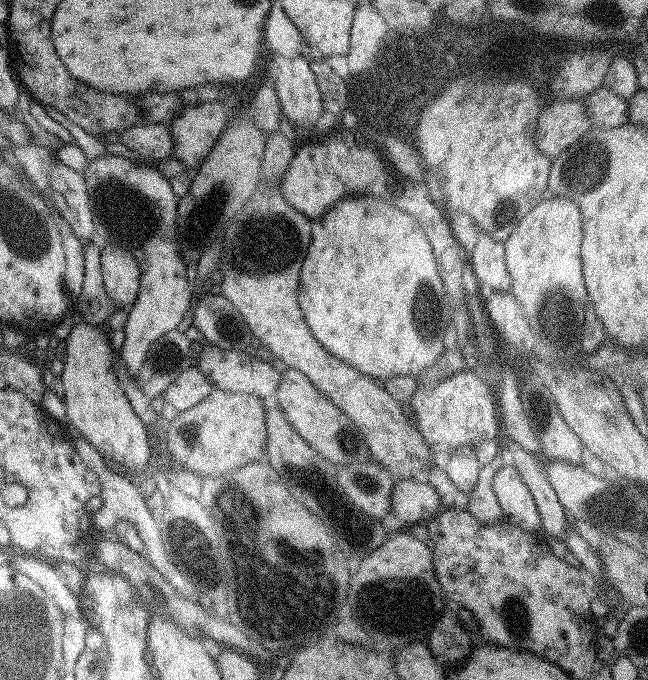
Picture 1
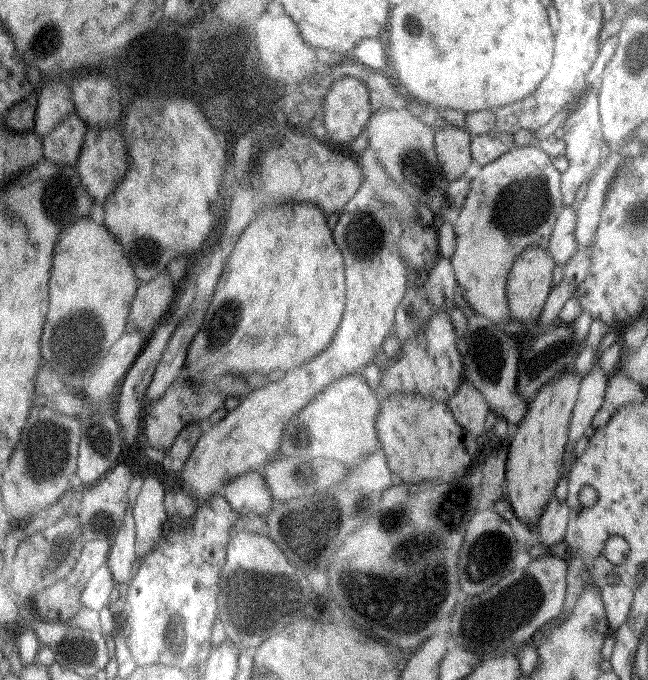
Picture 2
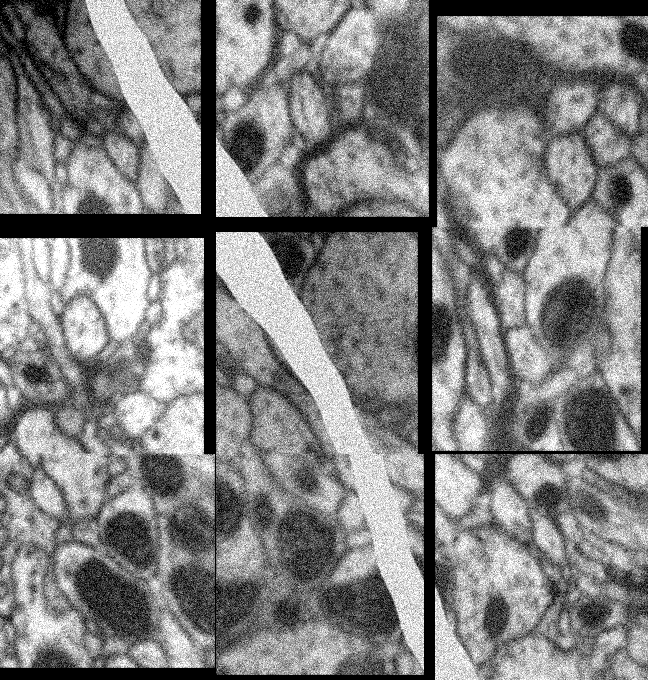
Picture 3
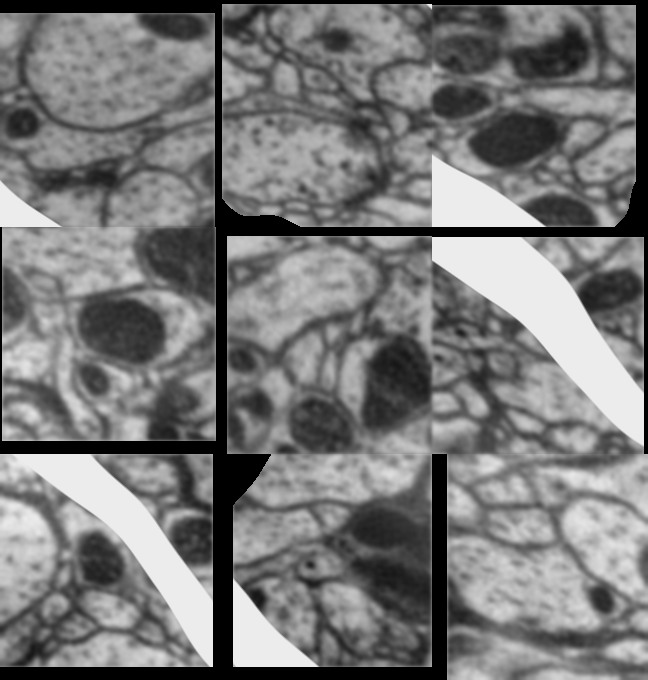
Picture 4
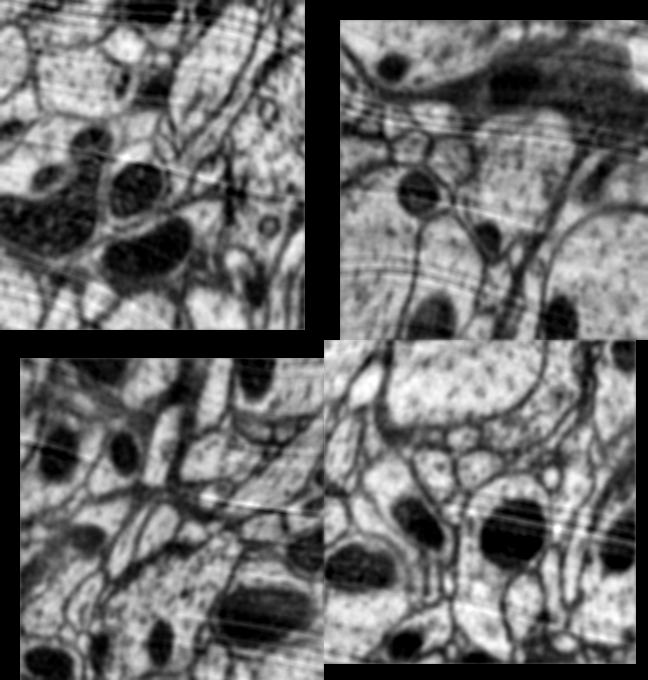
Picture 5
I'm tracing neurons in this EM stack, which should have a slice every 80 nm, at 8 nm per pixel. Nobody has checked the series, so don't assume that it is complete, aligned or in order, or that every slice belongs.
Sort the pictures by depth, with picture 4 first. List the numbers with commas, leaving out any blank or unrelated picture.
4, 3, 2, 5, 1

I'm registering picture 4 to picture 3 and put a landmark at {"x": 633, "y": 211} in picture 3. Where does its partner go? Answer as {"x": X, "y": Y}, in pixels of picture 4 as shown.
{"x": 585, "y": 479}

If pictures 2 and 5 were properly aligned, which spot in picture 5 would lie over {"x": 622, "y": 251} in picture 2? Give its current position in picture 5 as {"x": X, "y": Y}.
{"x": 612, "y": 582}

